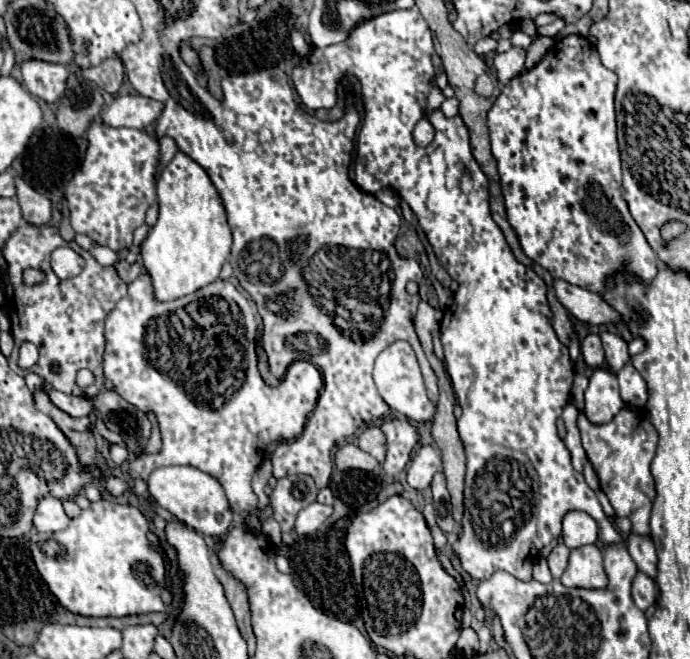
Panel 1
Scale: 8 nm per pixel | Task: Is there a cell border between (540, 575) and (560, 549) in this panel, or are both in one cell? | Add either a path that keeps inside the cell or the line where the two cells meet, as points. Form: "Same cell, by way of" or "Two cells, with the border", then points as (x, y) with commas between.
Two cells, with the border (547, 559), (550, 571), (552, 572), (553, 579)

